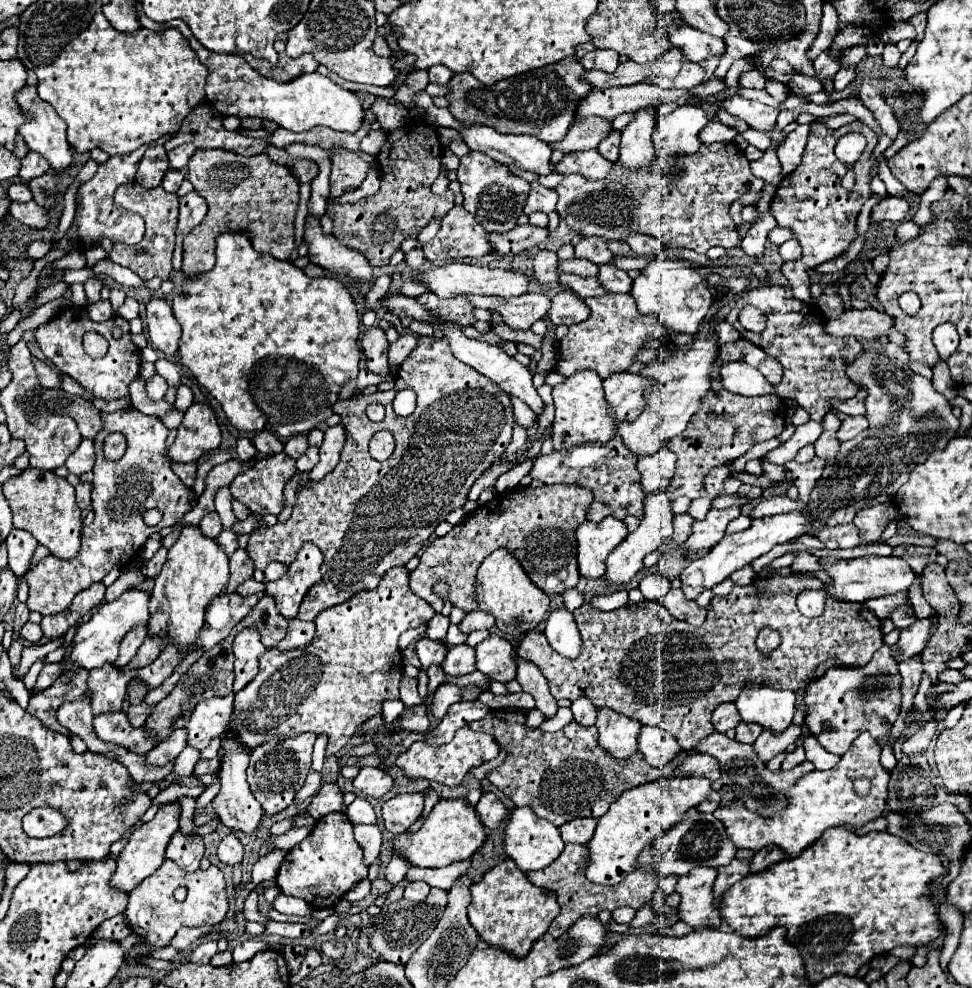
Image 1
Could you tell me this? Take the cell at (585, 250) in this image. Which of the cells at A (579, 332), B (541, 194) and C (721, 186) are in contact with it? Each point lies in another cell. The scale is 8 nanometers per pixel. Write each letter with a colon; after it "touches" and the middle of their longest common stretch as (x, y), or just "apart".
A: apart
B: apart
C: touches (598, 236)

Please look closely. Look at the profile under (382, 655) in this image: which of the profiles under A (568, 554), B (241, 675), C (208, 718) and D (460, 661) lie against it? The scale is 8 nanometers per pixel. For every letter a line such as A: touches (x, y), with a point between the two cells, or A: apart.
A: touches (420, 596)
B: touches (255, 674)
C: touches (232, 710)
D: apart

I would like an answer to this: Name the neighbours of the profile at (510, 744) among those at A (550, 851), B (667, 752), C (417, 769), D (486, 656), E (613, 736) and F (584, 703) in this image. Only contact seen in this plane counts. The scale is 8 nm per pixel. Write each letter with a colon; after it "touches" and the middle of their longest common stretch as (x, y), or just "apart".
A: touches (538, 815)
B: touches (655, 766)
C: touches (485, 732)
D: apart
E: touches (608, 750)
F: touches (581, 724)

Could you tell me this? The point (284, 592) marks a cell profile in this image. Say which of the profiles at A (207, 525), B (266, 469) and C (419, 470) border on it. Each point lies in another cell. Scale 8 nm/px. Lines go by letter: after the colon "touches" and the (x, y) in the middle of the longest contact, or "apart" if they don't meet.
A: apart
B: apart
C: touches (319, 569)

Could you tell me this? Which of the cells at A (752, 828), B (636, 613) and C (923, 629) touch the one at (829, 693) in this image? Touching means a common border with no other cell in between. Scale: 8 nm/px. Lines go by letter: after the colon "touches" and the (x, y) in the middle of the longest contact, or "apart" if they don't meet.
A: touches (857, 736)
B: touches (866, 663)
C: touches (893, 655)

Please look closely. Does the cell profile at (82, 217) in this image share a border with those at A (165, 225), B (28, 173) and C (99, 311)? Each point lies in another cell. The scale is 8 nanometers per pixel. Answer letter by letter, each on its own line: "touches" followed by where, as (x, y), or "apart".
A: touches (131, 211)
B: apart
C: apart

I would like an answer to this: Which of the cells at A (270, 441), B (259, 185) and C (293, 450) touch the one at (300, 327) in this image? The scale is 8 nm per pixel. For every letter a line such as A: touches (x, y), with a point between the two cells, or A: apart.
A: touches (264, 430)
B: touches (215, 251)
C: touches (296, 434)

